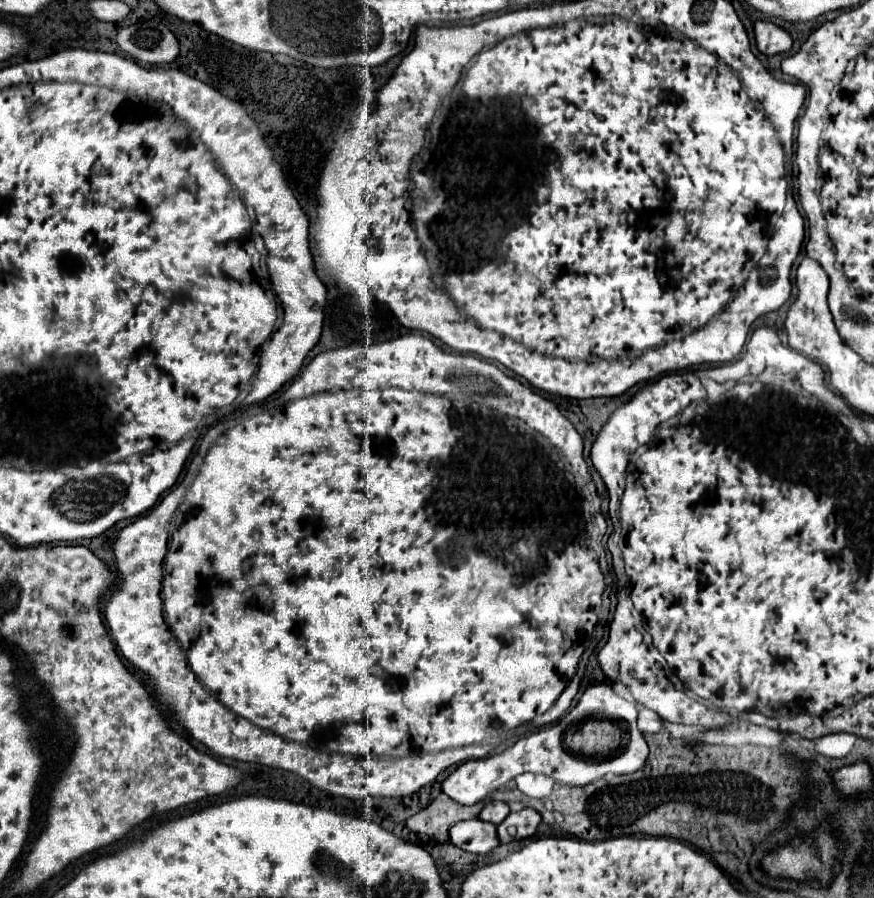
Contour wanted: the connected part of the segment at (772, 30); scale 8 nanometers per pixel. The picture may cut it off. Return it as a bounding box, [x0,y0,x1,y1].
[755,20,793,54]

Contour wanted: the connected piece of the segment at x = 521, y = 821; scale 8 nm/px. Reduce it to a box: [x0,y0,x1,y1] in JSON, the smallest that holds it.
[497,808,541,844]

